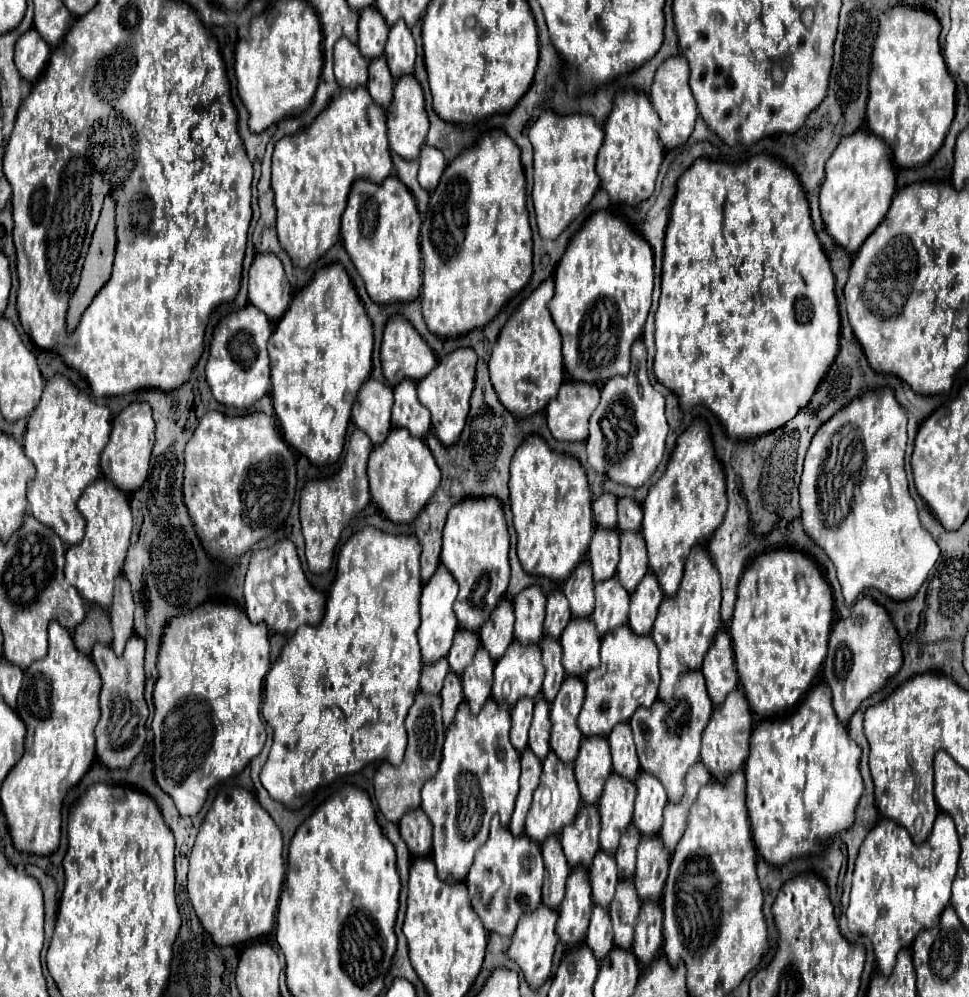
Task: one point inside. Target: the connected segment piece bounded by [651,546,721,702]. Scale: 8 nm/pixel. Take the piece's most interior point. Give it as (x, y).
(686, 626)

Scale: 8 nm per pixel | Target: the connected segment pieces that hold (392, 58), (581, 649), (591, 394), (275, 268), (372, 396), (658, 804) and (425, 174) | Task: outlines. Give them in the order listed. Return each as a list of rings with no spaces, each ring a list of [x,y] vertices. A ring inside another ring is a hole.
[[[397,22],[395,26],[391,26],[389,40],[385,46],[385,58],[395,80],[399,80],[401,76],[413,74],[415,40],[405,22]]]
[[[573,618],[567,624],[559,644],[563,648],[561,662],[565,664],[569,676],[583,678],[591,668],[597,668],[601,640],[591,618]]]
[[[565,382],[547,406],[547,426],[559,442],[585,442],[589,418],[597,408],[599,388]]]
[[[257,254],[249,268],[249,302],[269,320],[279,320],[291,302],[291,286],[273,254]]]
[[[369,378],[351,410],[351,420],[361,428],[371,442],[383,444],[391,432],[391,406],[393,406],[393,388],[389,384]]]
[[[641,772],[635,780],[637,800],[633,824],[643,836],[657,836],[663,824],[663,808],[667,804],[667,792],[663,784],[647,772]]]
[[[423,146],[421,148],[421,156],[419,156],[421,168],[419,168],[419,184],[421,188],[433,192],[441,180],[441,174],[445,170],[445,158],[443,154],[433,148],[433,146]]]

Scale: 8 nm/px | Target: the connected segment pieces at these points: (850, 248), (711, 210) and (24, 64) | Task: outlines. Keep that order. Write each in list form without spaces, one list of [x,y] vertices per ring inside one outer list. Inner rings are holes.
[[[857,130],[853,136],[845,136],[845,140],[839,142],[827,160],[825,182],[821,184],[819,192],[821,218],[827,232],[849,254],[855,254],[873,228],[877,228],[877,224],[883,220],[893,194],[895,172],[889,160],[889,152],[885,152],[885,144],[877,136],[863,130]]]
[[[757,154],[753,156],[747,164],[741,164],[741,166],[727,166],[725,162],[715,162],[715,160],[697,160],[689,170],[685,170],[677,182],[677,196],[675,196],[675,202],[673,202],[673,208],[671,208],[671,218],[669,218],[669,224],[667,224],[667,236],[665,236],[665,256],[663,256],[663,276],[661,276],[663,284],[661,284],[661,300],[659,300],[659,308],[657,308],[657,314],[655,314],[655,358],[653,358],[653,372],[657,376],[657,380],[667,386],[677,398],[679,398],[679,408],[681,410],[689,410],[691,406],[705,406],[709,408],[717,420],[723,424],[725,428],[725,434],[729,438],[737,438],[737,440],[753,440],[753,438],[759,438],[763,434],[769,434],[781,426],[785,426],[791,418],[797,416],[797,412],[801,408],[805,408],[811,400],[811,396],[815,394],[819,382],[823,380],[823,376],[827,374],[829,366],[835,362],[837,354],[839,354],[839,330],[841,330],[841,322],[839,322],[839,308],[837,308],[837,298],[835,298],[835,276],[831,272],[831,266],[829,266],[829,260],[819,244],[819,238],[817,234],[813,232],[813,224],[811,224],[811,216],[809,216],[809,202],[805,198],[805,192],[801,188],[801,182],[797,180],[797,174],[793,170],[789,170],[783,162],[779,162],[775,156],[771,154]]]
[[[31,28],[15,44],[17,70],[21,72],[21,76],[27,82],[33,84],[41,76],[43,68],[47,66],[49,54],[51,54],[51,50],[49,50],[47,42],[41,40],[41,36],[39,36],[39,32],[35,28]]]

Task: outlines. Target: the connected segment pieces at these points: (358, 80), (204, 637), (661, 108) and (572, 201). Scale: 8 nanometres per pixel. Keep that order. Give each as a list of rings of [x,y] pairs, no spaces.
[[[341,38],[335,44],[335,78],[341,88],[357,88],[367,84],[367,66],[365,60],[355,44]]]
[[[206,602],[201,608],[195,608],[193,612],[186,615],[177,616],[177,620],[171,620],[169,628],[165,628],[165,636],[161,640],[161,652],[159,652],[159,676],[153,688],[153,704],[155,704],[155,716],[153,716],[153,732],[155,732],[155,740],[153,740],[153,762],[155,762],[155,780],[157,784],[173,798],[177,810],[181,816],[195,816],[205,800],[207,794],[211,790],[211,786],[215,786],[217,782],[237,776],[243,772],[243,768],[263,750],[267,732],[261,720],[261,702],[263,702],[263,680],[265,674],[269,672],[269,632],[265,624],[249,624],[249,618],[245,616],[243,609],[231,603],[212,603]]]
[[[673,56],[661,64],[661,68],[655,74],[655,82],[651,86],[649,100],[661,120],[661,128],[659,128],[661,144],[667,150],[685,144],[687,138],[691,136],[695,120],[697,120],[697,106],[695,106],[695,100],[693,100],[693,94],[689,88],[689,66],[683,56]]]
[[[545,110],[529,130],[533,144],[533,204],[537,214],[539,234],[545,240],[557,236],[583,212],[599,188],[595,158],[603,144],[603,130],[587,114],[559,116]]]

